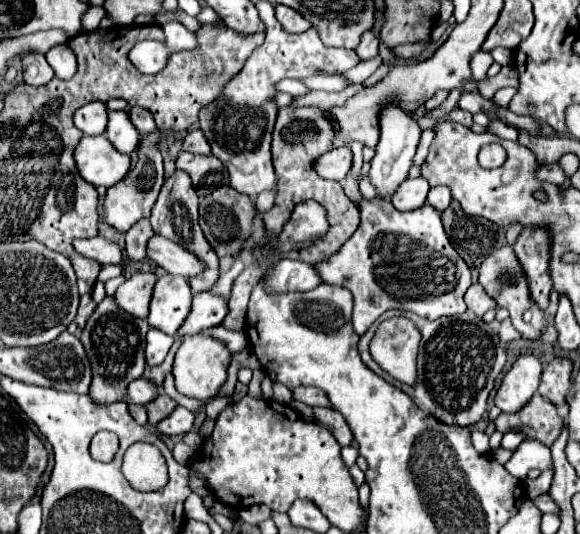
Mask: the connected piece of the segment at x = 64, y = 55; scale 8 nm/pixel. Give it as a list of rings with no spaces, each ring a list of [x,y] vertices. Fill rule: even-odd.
[[[59,43],[47,51],[47,61],[53,67],[55,75],[61,79],[71,79],[77,73],[77,57],[69,43]]]

